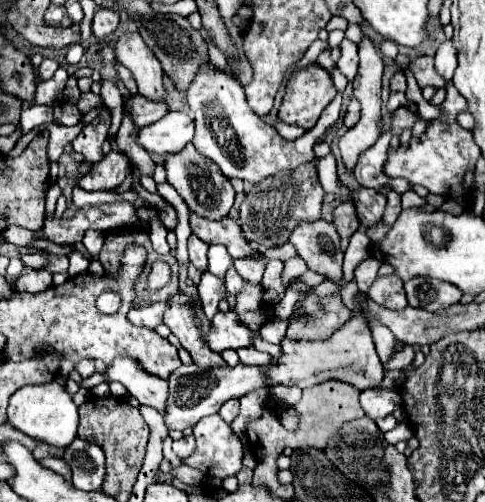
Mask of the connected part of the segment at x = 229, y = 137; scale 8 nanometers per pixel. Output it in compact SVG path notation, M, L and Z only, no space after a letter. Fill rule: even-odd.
M212 63L204 65L188 89L188 105L196 121L194 147L208 159L212 159L228 179L246 179L258 185L266 177L282 171L294 171L296 167L314 161L314 145L326 135L326 131L340 119L342 95L338 93L332 103L324 109L318 123L306 131L302 137L288 141L280 137L266 121L256 117L246 103L244 87L232 79L228 73L220 73Z

